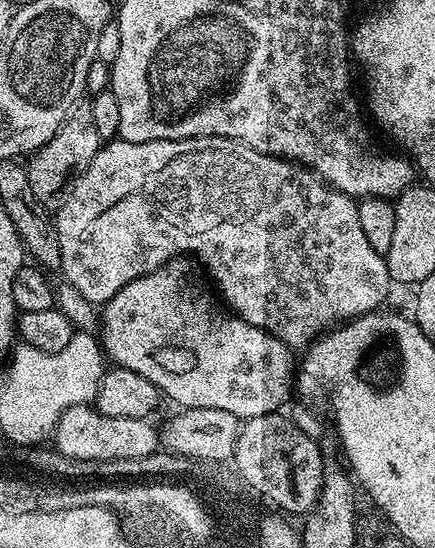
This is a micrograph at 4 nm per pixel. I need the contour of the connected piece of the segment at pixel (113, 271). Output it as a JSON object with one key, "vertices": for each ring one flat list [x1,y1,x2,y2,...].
{"vertices":[[195,136,185,140,151,140,139,144,113,138,101,147,88,168,75,177,71,190,72,193,63,197,63,204,54,212,56,237,60,247,58,268,59,271,64,271,63,279,70,286,74,286,82,294,82,298,86,298,91,304,97,306,102,306,107,300,114,298,114,294,118,294,122,286,134,282,134,278,149,276,168,261,187,254,197,261,200,259,208,267,213,282,220,287,219,295,222,300,224,295,223,303,235,315,250,322,250,326,258,326,269,332,271,336,277,336,289,348,304,350,313,340,319,340,325,332,337,327,341,322,354,320,358,316,366,315,367,312,377,311,383,305,380,303,387,298,388,291,393,291,394,288,388,273,386,257,378,254,374,246,370,246,366,233,358,223,357,201,353,197,342,194,336,188,325,184,311,168,284,160,280,156,262,154,246,146,241,140,231,140,225,136]]}

